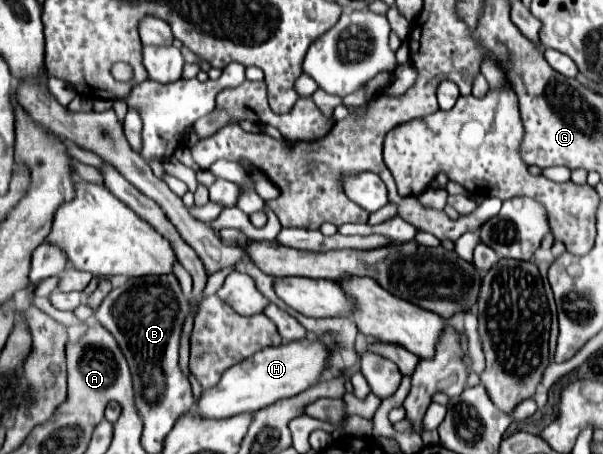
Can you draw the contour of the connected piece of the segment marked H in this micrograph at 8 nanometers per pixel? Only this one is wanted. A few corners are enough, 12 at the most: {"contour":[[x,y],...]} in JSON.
{"contour":[[327,344],[267,346],[203,390],[195,414],[255,414],[319,380]]}

